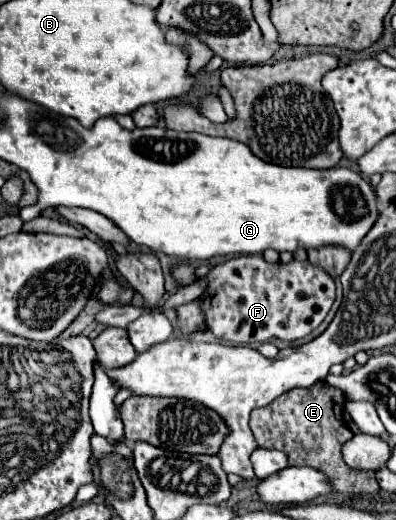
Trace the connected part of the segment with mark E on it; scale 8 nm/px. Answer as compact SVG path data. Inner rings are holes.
M326 381L314 383L310 389L290 389L268 407L254 409L250 419L250 429L258 447L284 451L288 463L294 467L316 467L326 473L330 485L338 493L378 493L380 487L372 471L356 471L346 467L340 447L354 437L354 433L344 423L344 393L330 387Z

